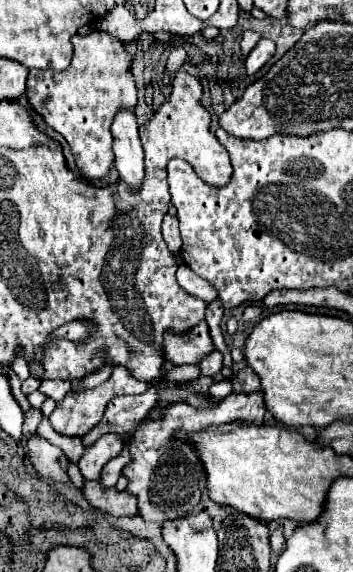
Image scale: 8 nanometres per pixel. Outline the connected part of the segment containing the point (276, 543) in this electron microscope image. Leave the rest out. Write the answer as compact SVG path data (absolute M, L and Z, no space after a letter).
M282 528L272 530L272 534L270 534L270 548L272 548L272 552L280 554L284 550L284 546L286 546L286 538L282 534Z

